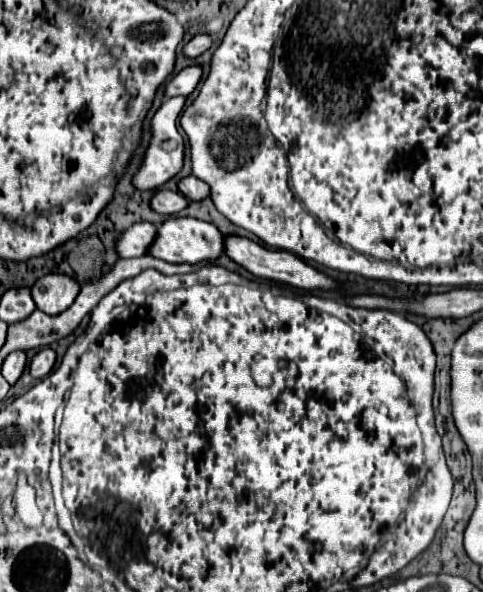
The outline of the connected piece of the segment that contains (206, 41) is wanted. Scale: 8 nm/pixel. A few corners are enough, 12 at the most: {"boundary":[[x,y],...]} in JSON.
{"boundary":[[198,34],[184,44],[182,54],[196,58],[212,44],[208,34]]}

